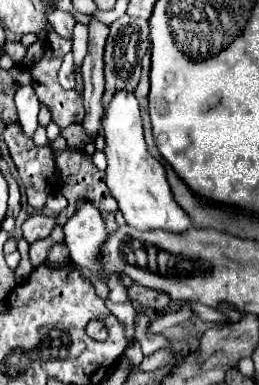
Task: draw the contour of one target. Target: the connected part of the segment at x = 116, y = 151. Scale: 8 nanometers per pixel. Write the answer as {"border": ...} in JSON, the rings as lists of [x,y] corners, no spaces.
{"border":[[[130,92],[114,94],[112,102],[106,108],[102,132],[106,136],[104,154],[108,158],[106,184],[112,192],[112,196],[118,200],[118,208],[122,210],[126,224],[132,228],[138,228],[142,232],[146,232],[146,230],[186,232],[192,226],[192,220],[176,204],[176,200],[170,192],[170,186],[166,182],[164,166],[154,156],[150,156],[150,152],[146,148],[138,100],[134,98],[134,94],[130,94]]]}

